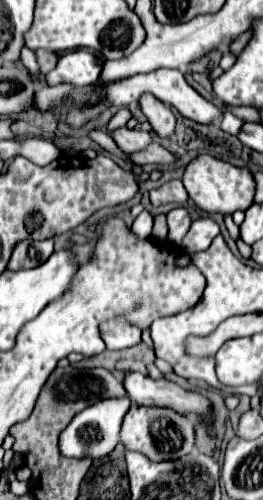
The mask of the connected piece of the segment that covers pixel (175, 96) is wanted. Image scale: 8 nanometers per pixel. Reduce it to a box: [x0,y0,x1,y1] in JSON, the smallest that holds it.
[103,68,225,126]

